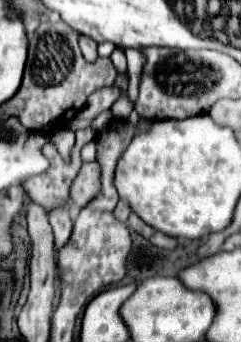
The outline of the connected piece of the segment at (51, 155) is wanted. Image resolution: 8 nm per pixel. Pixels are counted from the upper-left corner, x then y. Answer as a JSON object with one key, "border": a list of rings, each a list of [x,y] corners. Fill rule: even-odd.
{"border":[[[84,129],[84,131],[76,133],[76,143],[74,143],[74,149],[70,155],[70,163],[60,159],[60,155],[56,153],[52,143],[46,143],[42,147],[42,153],[50,161],[50,167],[42,175],[36,175],[34,179],[28,179],[26,183],[22,183],[22,189],[26,191],[26,195],[34,203],[46,207],[46,211],[68,203],[70,201],[70,197],[68,197],[70,185],[82,165],[80,149],[84,143],[92,141],[92,137],[94,137],[92,129]]]}

